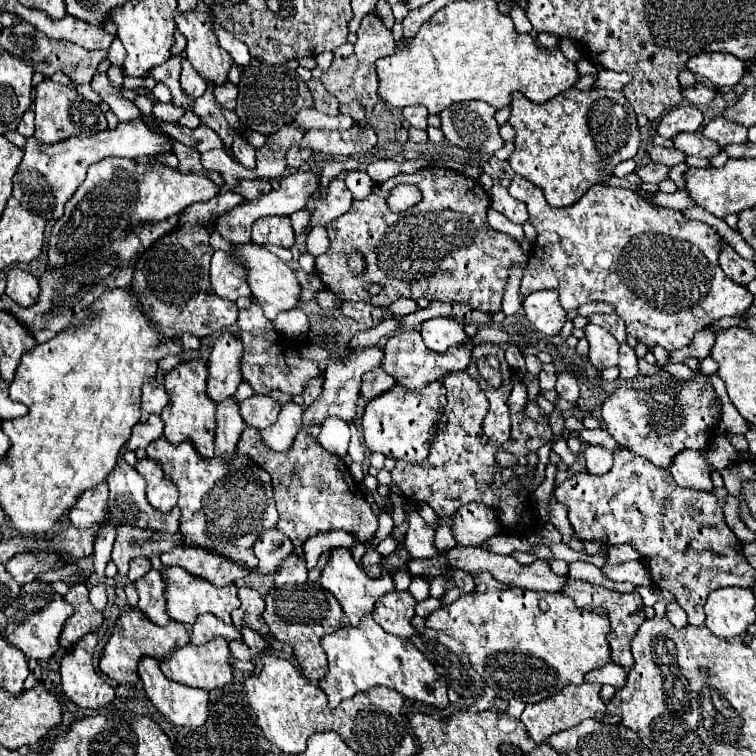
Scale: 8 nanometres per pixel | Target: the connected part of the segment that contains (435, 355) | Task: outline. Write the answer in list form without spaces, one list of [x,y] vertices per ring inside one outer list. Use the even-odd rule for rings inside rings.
[[[402,330],[400,334],[394,334],[388,342],[386,342],[386,348],[384,348],[384,370],[394,376],[394,380],[402,386],[406,386],[408,390],[414,390],[414,388],[422,388],[434,380],[440,380],[442,374],[446,372],[458,372],[458,370],[466,370],[468,364],[470,364],[470,358],[472,358],[472,340],[466,342],[466,344],[460,344],[460,346],[454,346],[450,348],[448,352],[440,354],[440,352],[434,352],[430,348],[426,348],[426,344],[420,340],[420,332],[418,330]]]

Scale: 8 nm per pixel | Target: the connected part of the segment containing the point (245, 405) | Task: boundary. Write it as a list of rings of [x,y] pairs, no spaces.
[[[254,394],[240,402],[240,416],[248,426],[258,430],[272,426],[278,420],[278,412],[280,404],[264,394]]]

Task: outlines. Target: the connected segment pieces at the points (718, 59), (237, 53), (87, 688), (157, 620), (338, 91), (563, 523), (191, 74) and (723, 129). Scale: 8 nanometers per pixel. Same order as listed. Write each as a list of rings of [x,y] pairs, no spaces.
[[[698,54],[688,62],[688,70],[708,78],[718,88],[732,88],[744,76],[744,62],[732,54]]]
[[[214,24],[214,30],[216,30],[216,36],[218,36],[218,42],[220,42],[220,46],[234,58],[234,62],[238,64],[238,66],[250,66],[250,62],[252,62],[252,56],[248,54],[248,48],[246,48],[246,44],[242,44],[240,40],[236,40],[236,38],[232,38],[230,36],[230,32],[226,32],[226,30],[222,30],[222,28],[218,28],[218,24]]]
[[[98,632],[84,636],[60,660],[60,676],[64,694],[82,708],[100,708],[114,700],[114,688],[94,670],[92,652],[98,642]]]
[[[150,570],[140,580],[134,582],[138,590],[138,610],[142,610],[154,624],[166,626],[170,624],[170,616],[166,610],[166,578],[162,570]]]
[[[366,14],[362,18],[362,24],[358,28],[358,40],[354,44],[354,52],[348,58],[340,58],[336,62],[332,62],[332,66],[322,72],[322,84],[326,86],[326,90],[338,98],[340,102],[340,112],[354,118],[354,122],[364,120],[376,106],[378,100],[378,76],[376,76],[376,66],[374,62],[378,58],[390,56],[396,52],[396,42],[392,38],[392,32],[384,26],[382,18],[378,14]]]
[[[556,496],[550,498],[550,522],[552,522],[554,528],[562,534],[562,540],[564,540],[564,542],[570,542],[570,538],[574,536],[574,530],[570,528],[566,508],[556,500]]]
[[[184,58],[182,60],[182,74],[180,74],[180,84],[182,84],[182,88],[184,88],[184,92],[188,94],[188,96],[192,96],[192,98],[198,98],[198,96],[202,96],[204,94],[204,90],[206,90],[206,80],[194,70],[194,66]]]
[[[722,116],[710,120],[702,134],[714,142],[718,142],[722,148],[728,146],[728,144],[734,144],[734,142],[746,142],[748,140],[748,130],[742,128],[740,124],[734,124],[734,122],[728,122],[724,120]]]

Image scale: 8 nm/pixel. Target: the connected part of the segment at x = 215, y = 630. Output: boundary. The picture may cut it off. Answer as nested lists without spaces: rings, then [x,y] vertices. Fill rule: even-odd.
[[[214,614],[198,616],[198,620],[194,622],[192,632],[190,632],[190,642],[192,644],[204,644],[206,640],[210,640],[214,636],[222,636],[226,640],[240,640],[240,630],[224,624],[224,620],[214,616]]]

